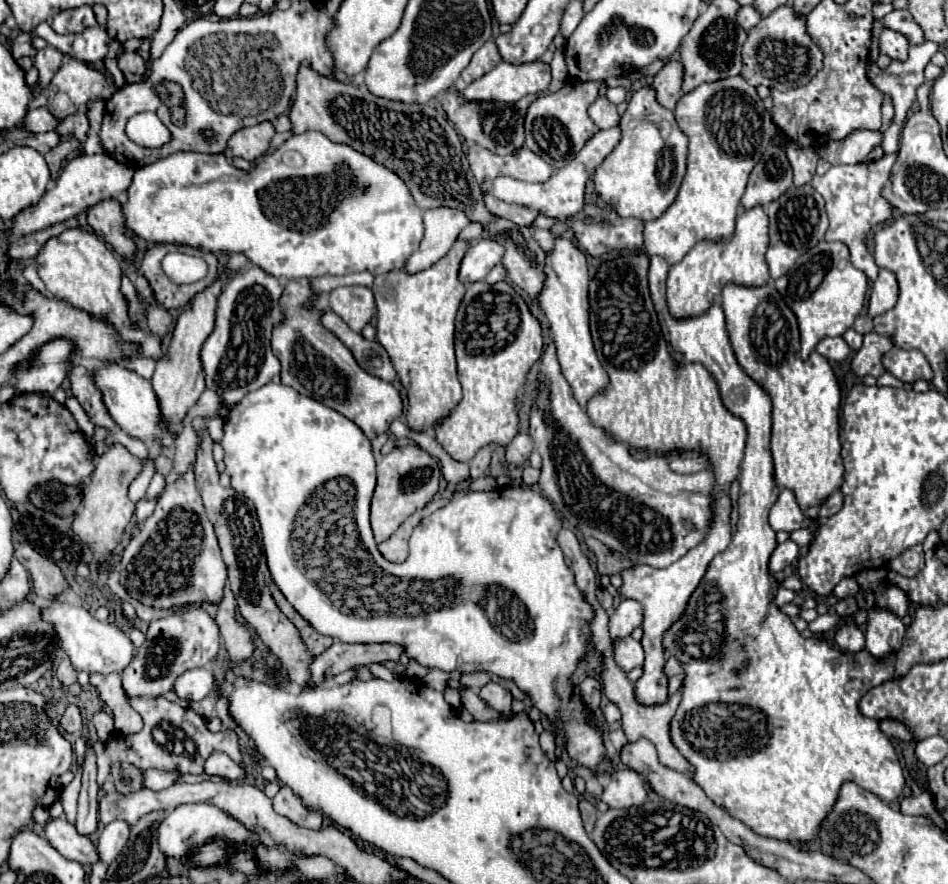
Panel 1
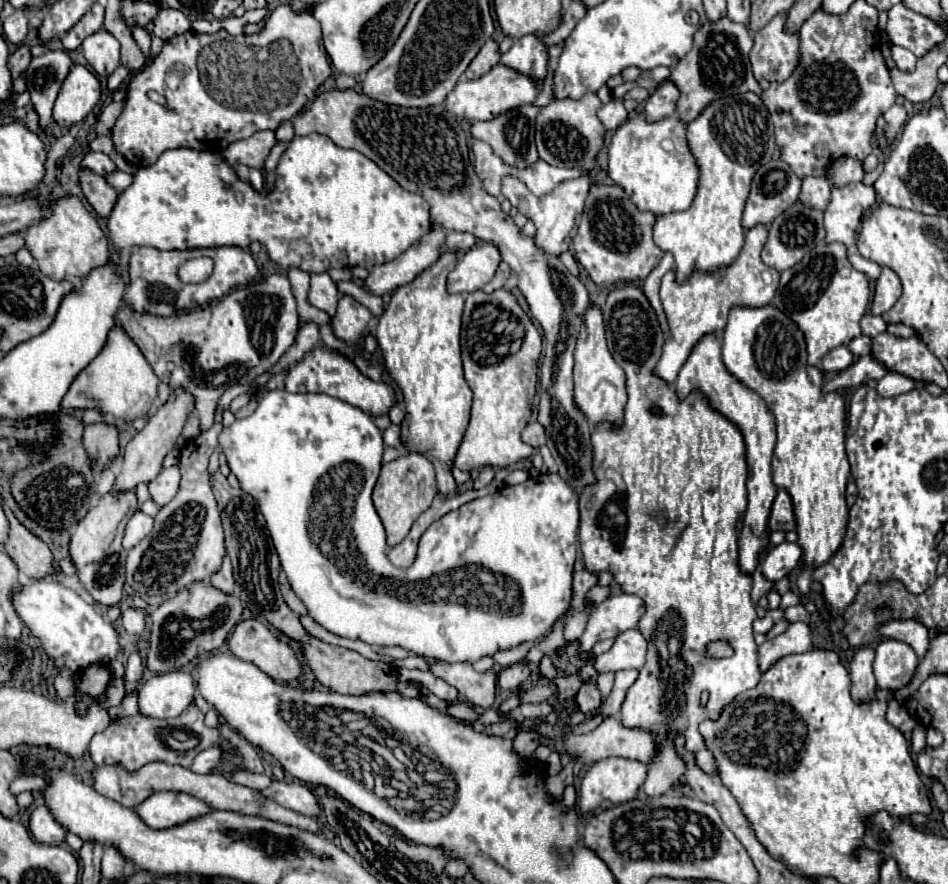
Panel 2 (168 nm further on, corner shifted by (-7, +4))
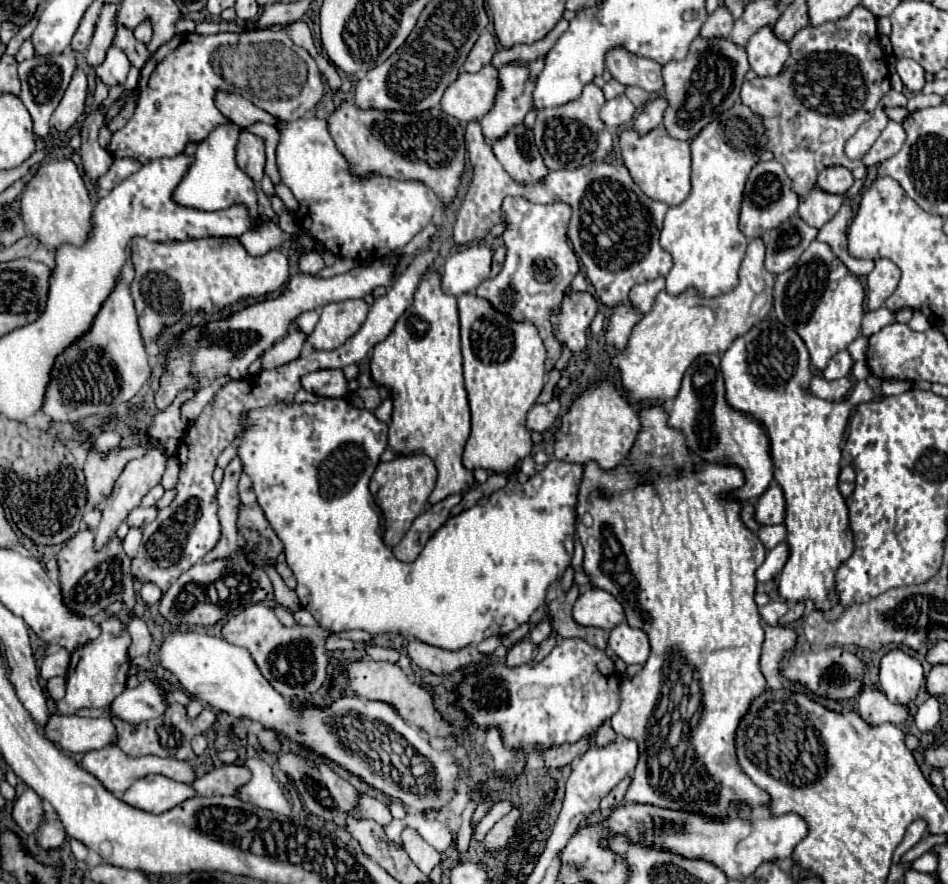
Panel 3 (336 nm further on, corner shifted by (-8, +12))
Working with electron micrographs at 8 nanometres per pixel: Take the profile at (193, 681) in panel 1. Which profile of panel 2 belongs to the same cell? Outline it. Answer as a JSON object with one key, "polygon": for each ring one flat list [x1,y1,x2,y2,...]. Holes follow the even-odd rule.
{"polygon":[[189,672,153,676,139,690,141,714,153,718,175,718,195,698,195,678]]}

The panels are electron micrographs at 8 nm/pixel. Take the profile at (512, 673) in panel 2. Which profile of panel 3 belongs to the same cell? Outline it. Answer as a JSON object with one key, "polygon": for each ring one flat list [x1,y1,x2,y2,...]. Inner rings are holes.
{"polygon":[[524,638,510,648,506,662,508,662,508,666,518,666,518,664,530,662,534,656,536,656,536,644,530,638]]}

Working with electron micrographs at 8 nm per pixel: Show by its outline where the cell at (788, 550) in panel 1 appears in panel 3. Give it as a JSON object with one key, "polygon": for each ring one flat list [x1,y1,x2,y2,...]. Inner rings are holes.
{"polygon":[[782,542,782,544,778,544,776,548,768,550,764,564,756,570,756,580,758,580,758,582,776,580,778,574,780,574,780,570,784,568,784,564,786,564,786,560,788,560,788,554,790,554,790,550,788,550,788,544,786,544,786,542]]}

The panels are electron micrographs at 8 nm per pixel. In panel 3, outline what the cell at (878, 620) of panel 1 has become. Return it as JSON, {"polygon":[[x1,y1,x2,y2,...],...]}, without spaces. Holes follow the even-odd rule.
{"polygon":[[894,648,882,656,880,684,890,702,906,706,912,700,916,700,922,690,924,684,922,664,914,656]]}

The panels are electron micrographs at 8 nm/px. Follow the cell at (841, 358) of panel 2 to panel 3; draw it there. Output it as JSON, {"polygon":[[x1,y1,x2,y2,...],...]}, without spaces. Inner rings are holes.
{"polygon":[[844,350,844,352,838,352,830,362,828,362,828,368,824,370,824,378,826,380,836,380,836,378,844,378,844,376,850,376,852,372,852,358,850,354]]}

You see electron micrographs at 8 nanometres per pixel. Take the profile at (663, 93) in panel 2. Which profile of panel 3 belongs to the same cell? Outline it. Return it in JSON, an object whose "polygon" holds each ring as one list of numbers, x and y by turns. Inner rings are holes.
{"polygon":[[662,96,654,98,652,102,648,102,648,104,644,106,644,110,640,110,640,114,636,116,636,120,634,120,634,130,636,130,638,134,648,134,650,130,658,128,658,126,662,124,662,116,664,116,666,106,668,106,668,102,666,102,666,98,662,98]]}

